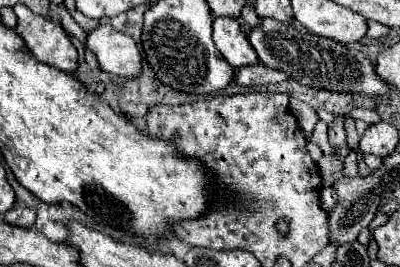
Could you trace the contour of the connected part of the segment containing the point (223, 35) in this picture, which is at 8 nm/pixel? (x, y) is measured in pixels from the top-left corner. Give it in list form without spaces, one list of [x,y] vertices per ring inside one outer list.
[[[215,17],[213,21],[213,41],[219,53],[235,67],[245,67],[257,61],[257,53],[251,47],[247,33],[241,23],[231,17]]]

